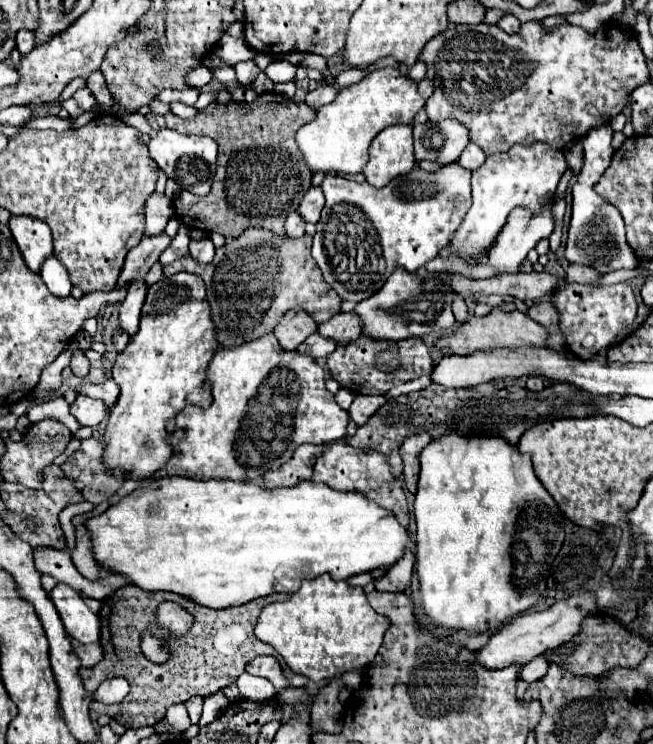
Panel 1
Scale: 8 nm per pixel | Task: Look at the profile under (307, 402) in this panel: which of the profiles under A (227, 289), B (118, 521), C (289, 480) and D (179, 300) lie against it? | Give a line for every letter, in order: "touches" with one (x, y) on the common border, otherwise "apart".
A: touches (246, 341)
B: touches (209, 478)
C: touches (292, 456)
D: touches (209, 385)

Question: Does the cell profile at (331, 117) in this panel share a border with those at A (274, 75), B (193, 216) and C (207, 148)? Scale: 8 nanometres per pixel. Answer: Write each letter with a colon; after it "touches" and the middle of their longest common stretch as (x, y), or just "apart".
A: apart
B: touches (298, 145)
C: apart

